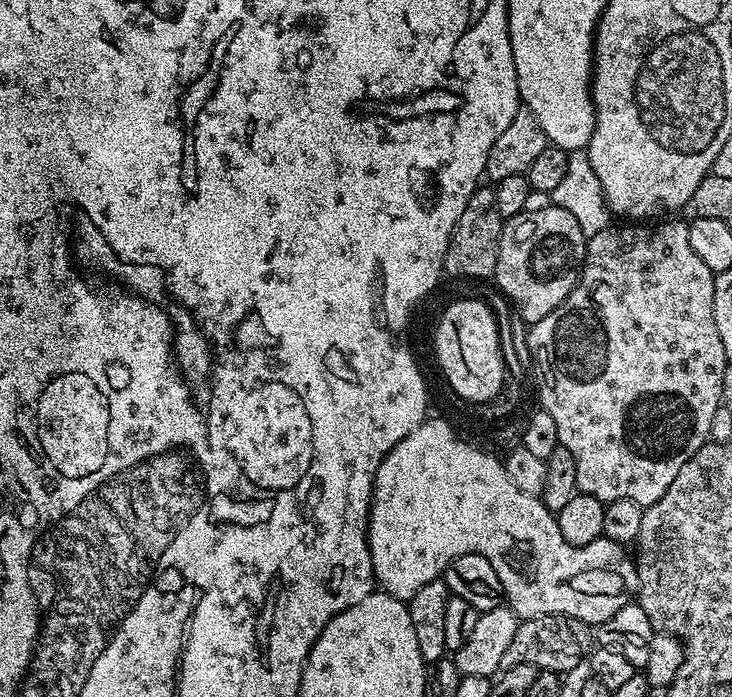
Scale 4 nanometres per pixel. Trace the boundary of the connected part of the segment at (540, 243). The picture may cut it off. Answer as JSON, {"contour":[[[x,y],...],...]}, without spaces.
{"contour":[[[549,203],[548,208],[535,208],[529,207],[523,212],[519,212],[516,216],[507,217],[503,221],[500,230],[500,241],[498,242],[498,250],[496,251],[496,270],[494,273],[494,281],[496,280],[495,287],[499,289],[504,296],[507,297],[508,303],[514,309],[515,315],[521,316],[525,325],[531,326],[534,322],[538,322],[542,318],[546,318],[546,314],[550,314],[550,310],[554,310],[559,304],[570,294],[570,290],[574,290],[578,273],[582,267],[582,261],[586,255],[586,237],[582,234],[582,226],[578,226],[578,221],[572,217],[567,210],[562,210],[557,204]]]}

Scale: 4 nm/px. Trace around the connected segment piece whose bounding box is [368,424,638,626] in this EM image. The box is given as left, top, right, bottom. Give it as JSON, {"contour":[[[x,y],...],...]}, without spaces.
{"contour":[[[428,424],[428,428],[420,428],[420,432],[416,432],[416,436],[408,436],[408,440],[402,441],[400,448],[384,453],[382,462],[376,467],[372,511],[368,513],[368,545],[370,546],[372,575],[375,583],[394,598],[405,602],[412,600],[414,594],[418,594],[418,590],[422,590],[422,586],[426,586],[426,582],[441,579],[445,567],[454,558],[471,552],[482,554],[482,558],[486,558],[490,562],[490,566],[494,566],[494,570],[498,570],[498,582],[502,582],[504,587],[507,607],[511,608],[520,620],[533,620],[539,616],[566,615],[574,620],[581,620],[583,624],[589,626],[595,625],[594,622],[597,620],[597,625],[602,626],[609,620],[613,612],[622,610],[622,606],[633,603],[634,597],[637,595],[636,562],[629,553],[628,556],[624,553],[627,552],[625,545],[616,544],[612,540],[603,538],[590,542],[586,546],[574,546],[570,542],[566,542],[566,538],[562,538],[562,530],[558,530],[558,522],[554,513],[545,506],[539,496],[522,494],[522,490],[518,490],[518,486],[514,486],[514,482],[510,482],[510,474],[496,468],[496,464],[492,464],[492,460],[488,460],[488,456],[480,456],[480,452],[472,452],[472,448],[468,448],[468,444],[460,444],[460,440],[456,440],[456,436],[452,436],[452,432],[448,432],[448,428],[444,428],[444,424]]]}

